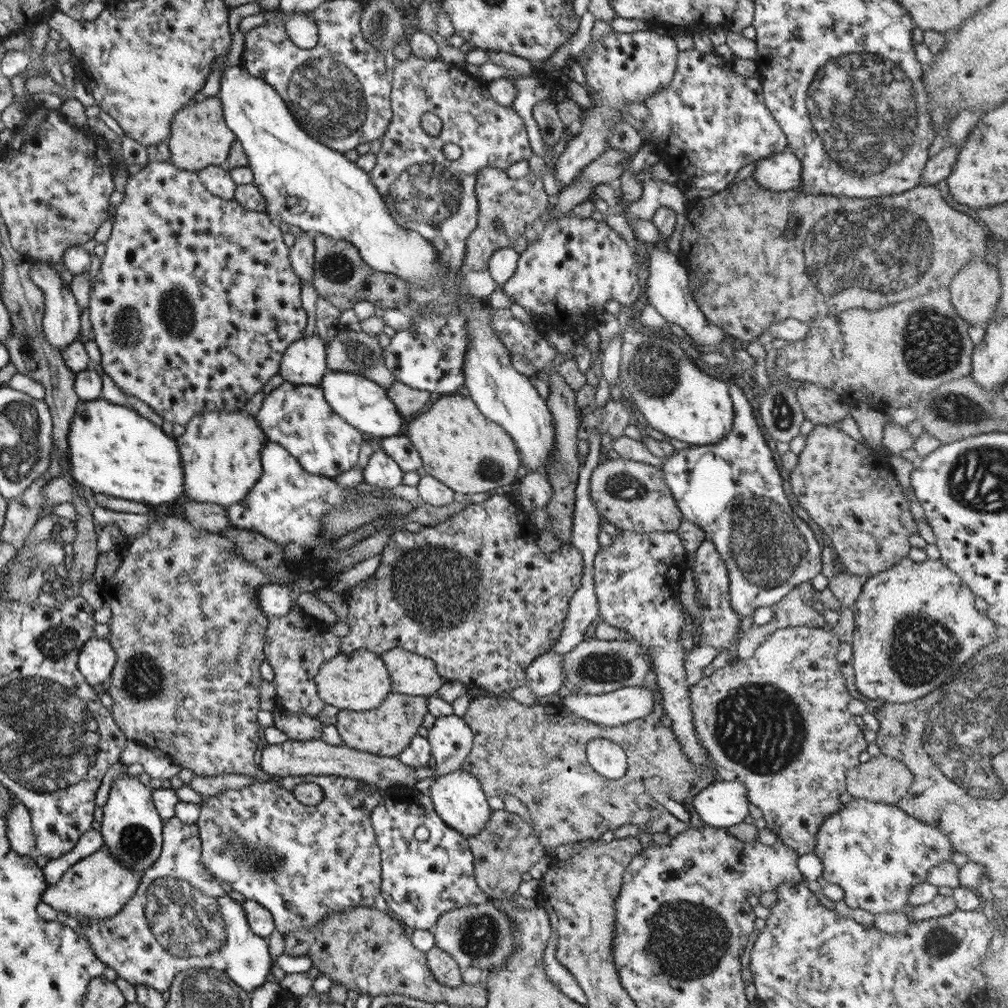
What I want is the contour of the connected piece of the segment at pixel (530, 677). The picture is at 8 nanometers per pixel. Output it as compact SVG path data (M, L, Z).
M540 654L525 670L524 686L536 697L554 694L563 683L562 664L563 654Z

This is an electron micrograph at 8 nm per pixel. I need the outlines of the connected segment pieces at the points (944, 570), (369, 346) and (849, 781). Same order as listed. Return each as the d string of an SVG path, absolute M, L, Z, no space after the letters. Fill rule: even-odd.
M905 557L888 569L863 578L861 592L851 606L854 624L851 635L848 638L853 651L851 662L854 670L854 686L857 691L865 696L867 701L881 700L888 703L910 703L951 680L965 661L973 657L981 647L991 643L998 636L999 629L994 622L987 618L985 614L979 614L977 609L975 609L973 604L973 599L975 598L976 596L969 590L969 587L950 568L947 568L940 559L925 559L922 562L913 562Z
M343 330L326 343L325 362L328 371L361 375L384 389L395 381L383 363L382 345L361 330Z
M883 754L858 762L845 773L845 788L851 798L890 805L904 796L912 782L913 776L901 760Z

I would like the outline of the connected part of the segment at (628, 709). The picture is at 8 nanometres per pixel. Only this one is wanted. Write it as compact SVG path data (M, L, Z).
M641 686L623 687L603 694L572 693L560 698L558 703L568 712L573 712L581 720L601 726L619 726L635 719L643 718L653 711L653 692Z

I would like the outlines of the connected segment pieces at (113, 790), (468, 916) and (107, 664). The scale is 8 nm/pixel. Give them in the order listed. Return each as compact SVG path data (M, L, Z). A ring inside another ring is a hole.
M120 773L110 784L108 797L102 806L101 827L103 848L129 871L143 873L149 868L162 847L162 818L152 802L152 790L147 789L137 776Z
M490 899L484 904L469 904L443 912L432 929L434 947L452 956L461 970L471 965L485 971L503 966L516 948L515 934L513 921L500 912Z
M89 637L79 650L77 669L89 686L97 686L110 677L115 662L115 654L109 638Z

